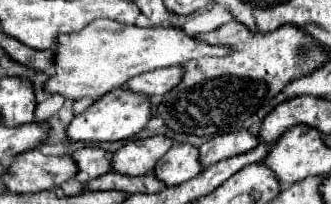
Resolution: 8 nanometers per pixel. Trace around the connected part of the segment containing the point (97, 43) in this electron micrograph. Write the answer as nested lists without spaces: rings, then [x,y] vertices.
[[[94,19],[76,35],[58,35],[54,55],[54,75],[44,83],[44,91],[50,95],[62,95],[70,101],[80,101],[84,97],[98,99],[112,89],[122,87],[128,79],[154,71],[160,67],[184,65],[200,57],[224,57],[228,47],[212,47],[186,35],[182,29],[174,27],[138,27],[124,25],[112,19]]]

